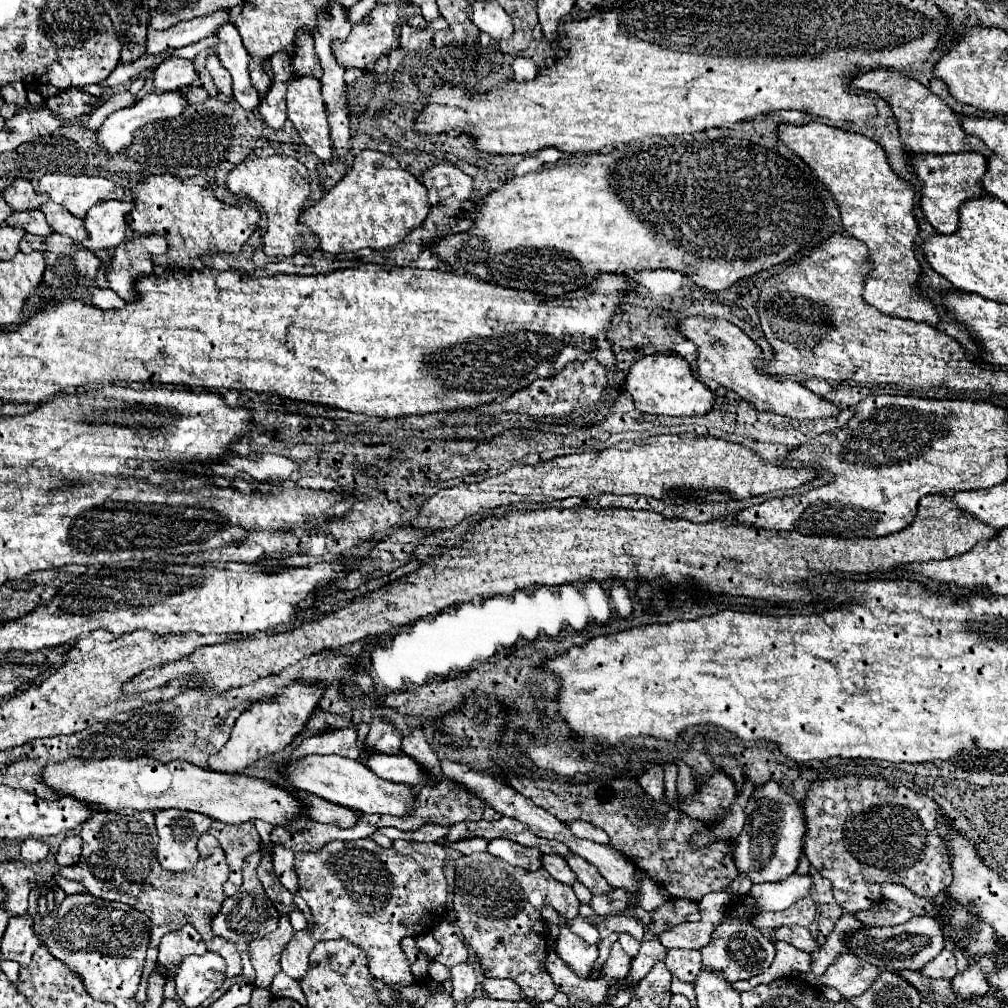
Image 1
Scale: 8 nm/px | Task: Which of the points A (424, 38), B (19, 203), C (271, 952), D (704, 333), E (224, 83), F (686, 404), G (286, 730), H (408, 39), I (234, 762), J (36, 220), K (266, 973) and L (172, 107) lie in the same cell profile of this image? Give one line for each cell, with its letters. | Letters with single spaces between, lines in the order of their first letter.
A H
B
C K
D
E
F
G I
J
L

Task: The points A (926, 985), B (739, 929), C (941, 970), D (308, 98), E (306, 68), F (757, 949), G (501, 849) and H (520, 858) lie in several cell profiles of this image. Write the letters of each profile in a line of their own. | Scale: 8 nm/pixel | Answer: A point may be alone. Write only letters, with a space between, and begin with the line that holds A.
A
B F
C
D
E
G H

